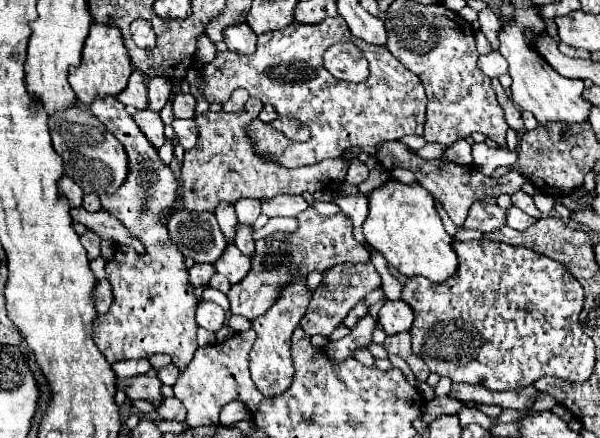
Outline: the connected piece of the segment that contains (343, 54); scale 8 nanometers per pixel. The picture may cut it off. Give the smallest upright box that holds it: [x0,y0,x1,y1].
[324,42,368,83]

